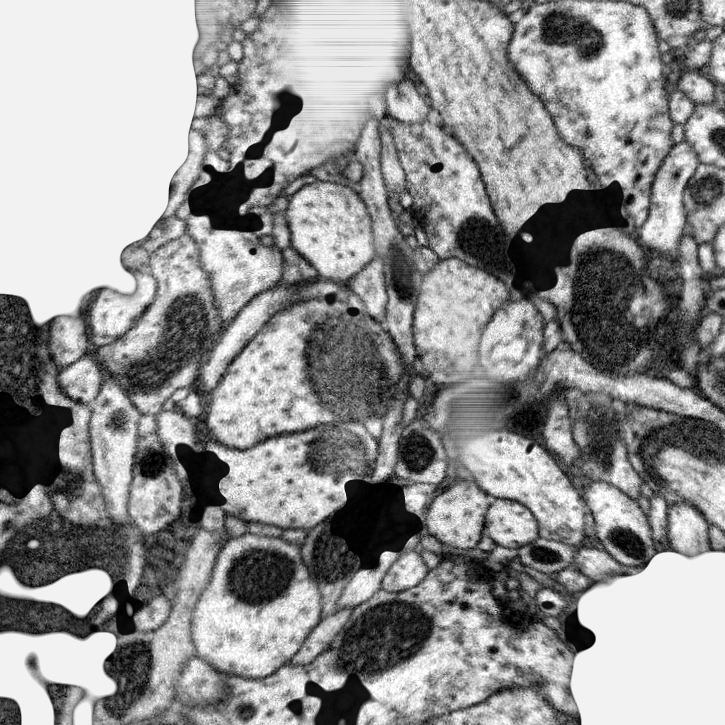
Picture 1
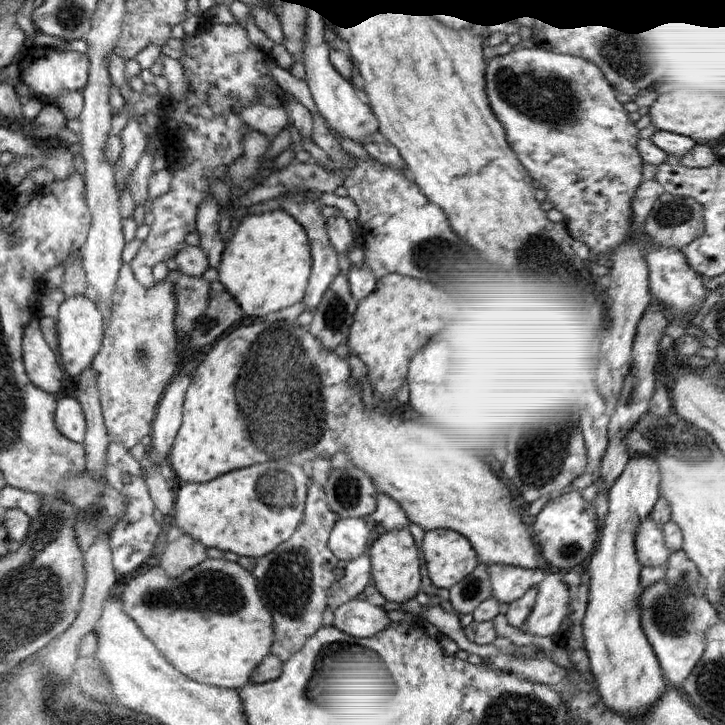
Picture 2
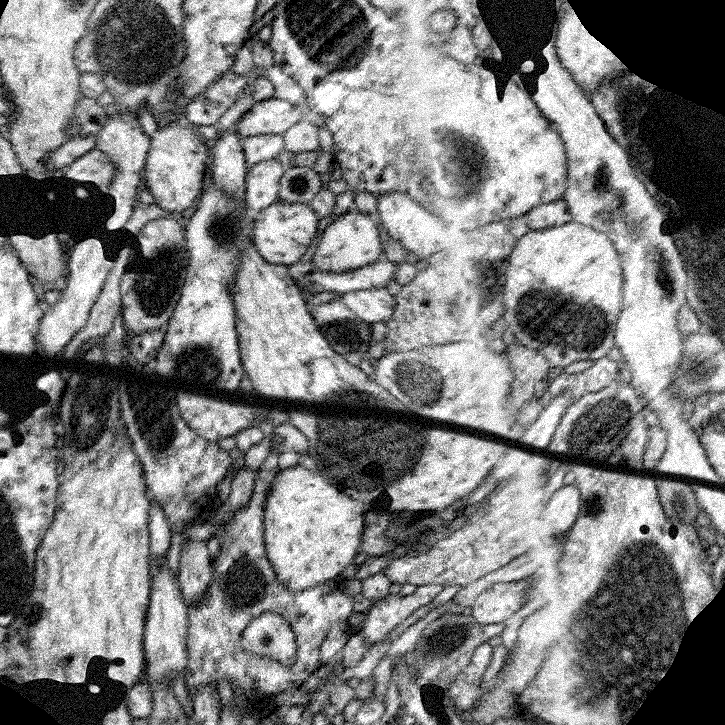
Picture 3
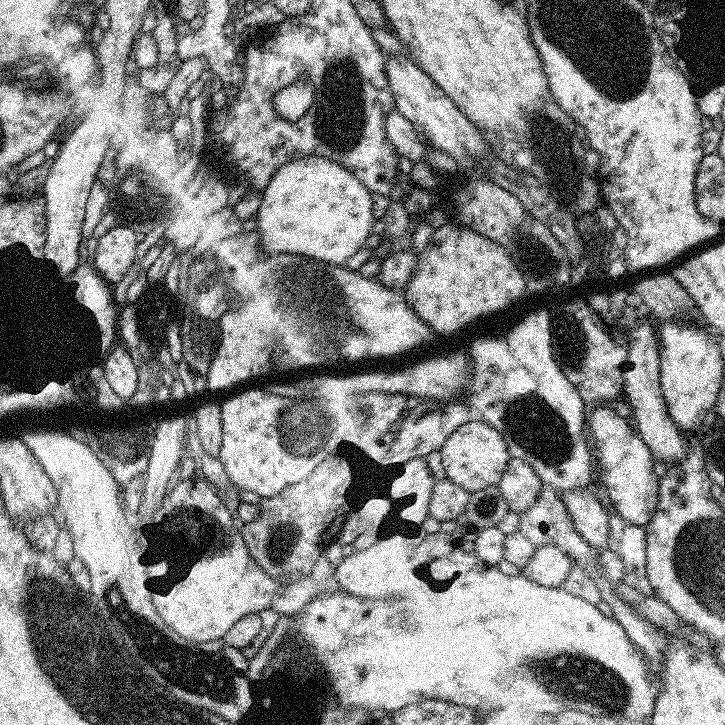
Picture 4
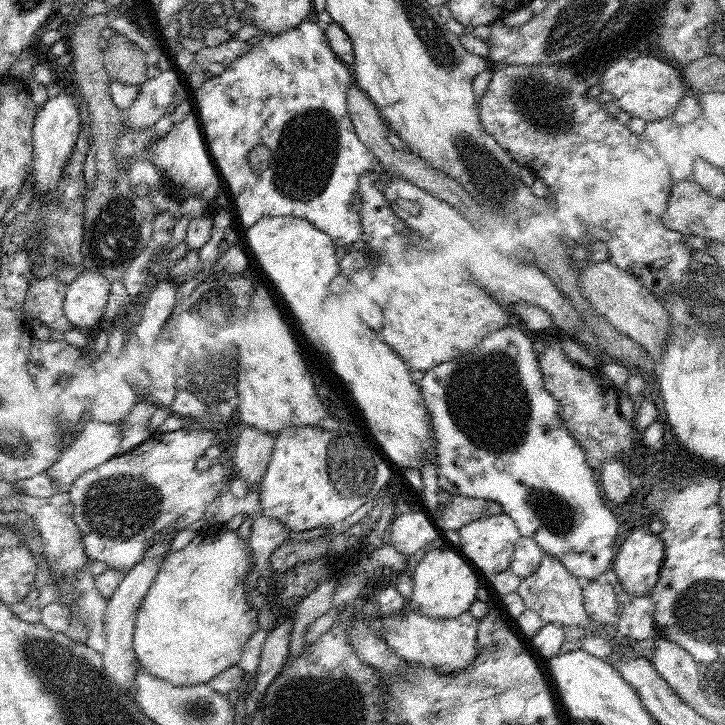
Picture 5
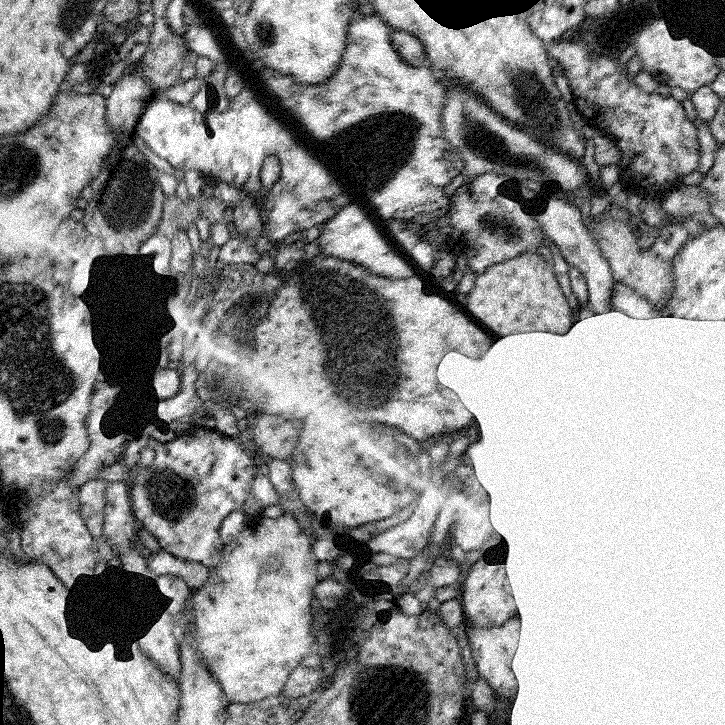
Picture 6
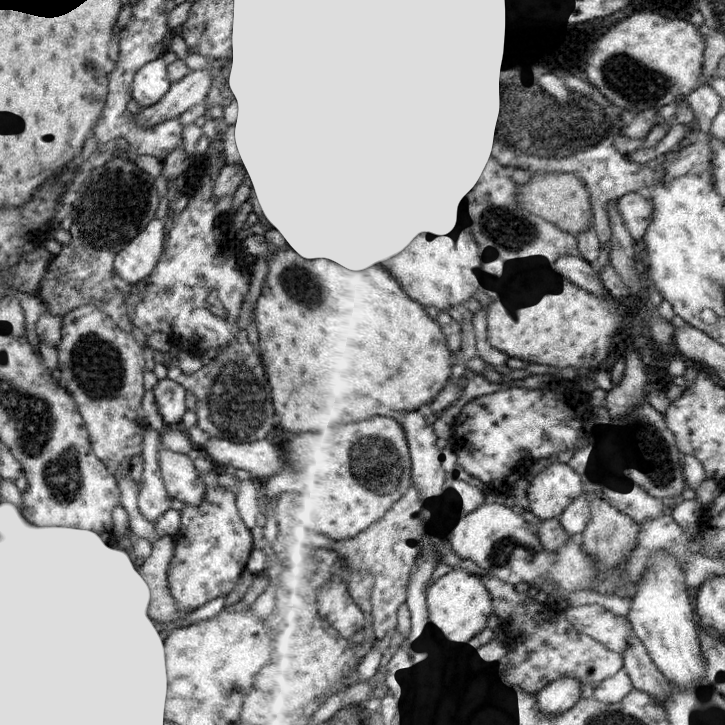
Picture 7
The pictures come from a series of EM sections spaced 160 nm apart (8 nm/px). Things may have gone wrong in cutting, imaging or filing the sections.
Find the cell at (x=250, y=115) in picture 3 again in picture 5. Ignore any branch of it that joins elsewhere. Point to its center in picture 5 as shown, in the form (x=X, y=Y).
(x=548, y=642)

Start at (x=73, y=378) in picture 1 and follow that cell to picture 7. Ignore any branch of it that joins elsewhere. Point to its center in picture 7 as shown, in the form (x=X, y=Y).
(x=170, y=397)

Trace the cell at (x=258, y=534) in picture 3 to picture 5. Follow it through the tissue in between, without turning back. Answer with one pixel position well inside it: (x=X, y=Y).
(x=296, y=92)

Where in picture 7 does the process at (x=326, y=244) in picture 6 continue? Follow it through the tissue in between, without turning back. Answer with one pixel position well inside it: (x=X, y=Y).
(x=437, y=261)

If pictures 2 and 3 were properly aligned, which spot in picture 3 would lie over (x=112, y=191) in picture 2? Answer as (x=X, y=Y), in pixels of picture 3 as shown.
(x=401, y=673)

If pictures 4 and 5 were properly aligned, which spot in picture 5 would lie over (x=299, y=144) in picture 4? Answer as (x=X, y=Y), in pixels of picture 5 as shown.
(x=258, y=199)

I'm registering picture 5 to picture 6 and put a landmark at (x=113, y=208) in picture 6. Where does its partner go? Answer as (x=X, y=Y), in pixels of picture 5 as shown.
(x=41, y=226)

